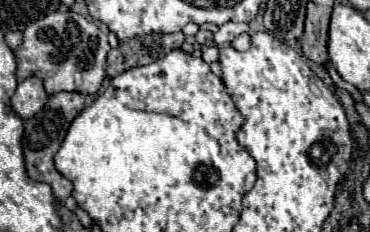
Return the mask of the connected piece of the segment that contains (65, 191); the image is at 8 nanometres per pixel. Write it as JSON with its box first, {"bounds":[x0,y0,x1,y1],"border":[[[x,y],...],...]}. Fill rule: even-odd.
{"bounds":[24,92,84,198],"border":[[[62,92],[62,94],[52,94],[46,106],[32,118],[26,120],[26,130],[24,130],[24,156],[26,156],[26,170],[32,180],[46,182],[52,186],[52,192],[56,198],[66,198],[72,192],[72,182],[66,180],[54,166],[54,154],[58,152],[68,126],[72,120],[84,110],[84,94],[78,92]]]}

